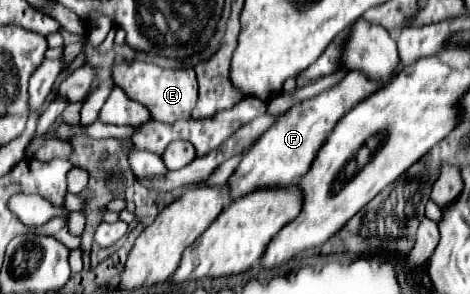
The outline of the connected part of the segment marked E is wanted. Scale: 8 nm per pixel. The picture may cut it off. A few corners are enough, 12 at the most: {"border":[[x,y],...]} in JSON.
{"border":[[114,65],[114,85],[154,121],[188,119],[198,99],[194,69]]}

